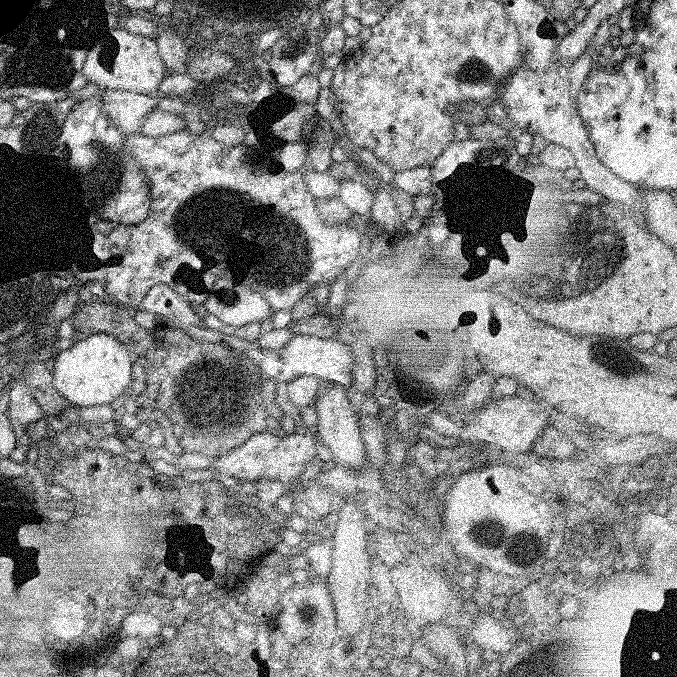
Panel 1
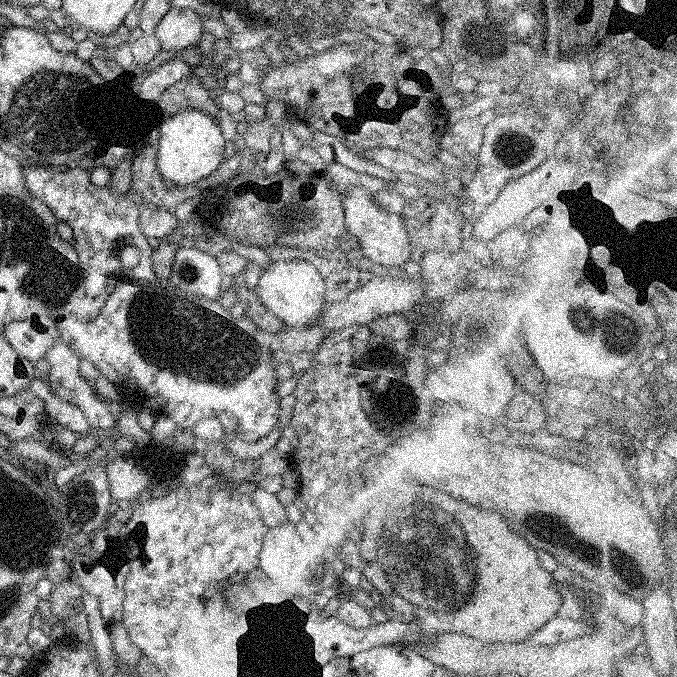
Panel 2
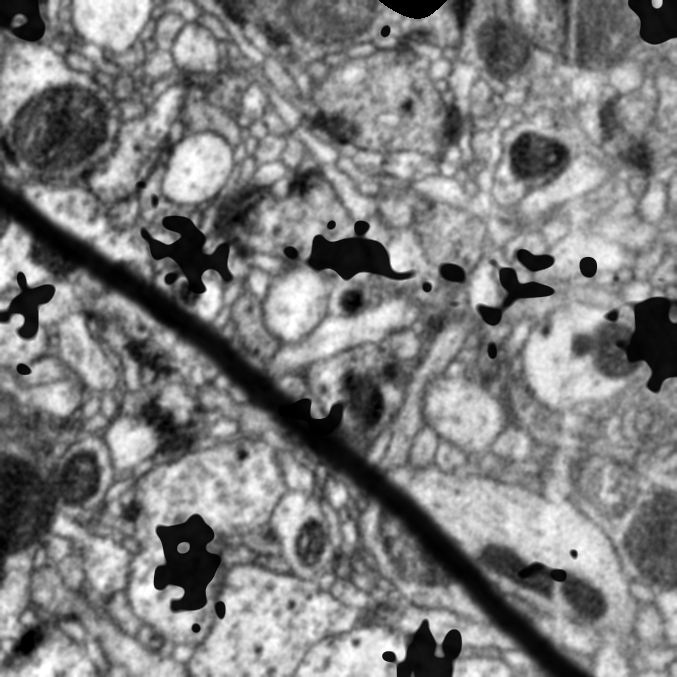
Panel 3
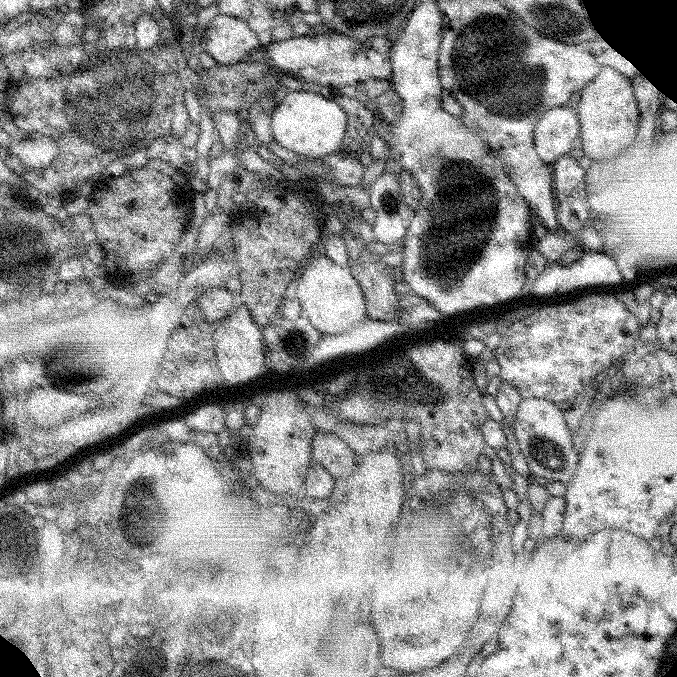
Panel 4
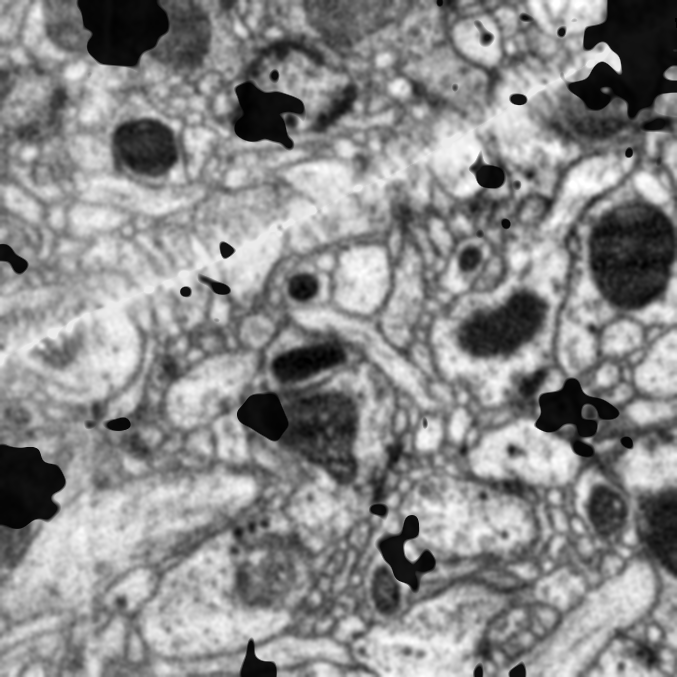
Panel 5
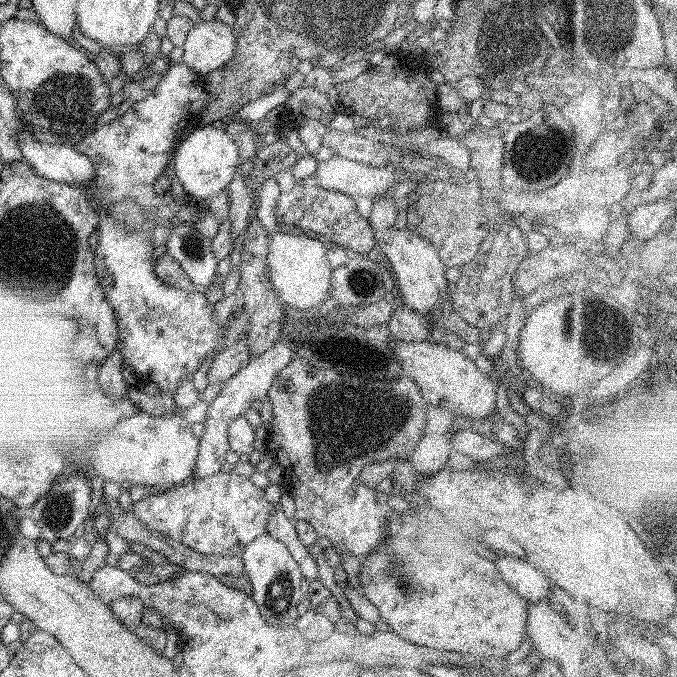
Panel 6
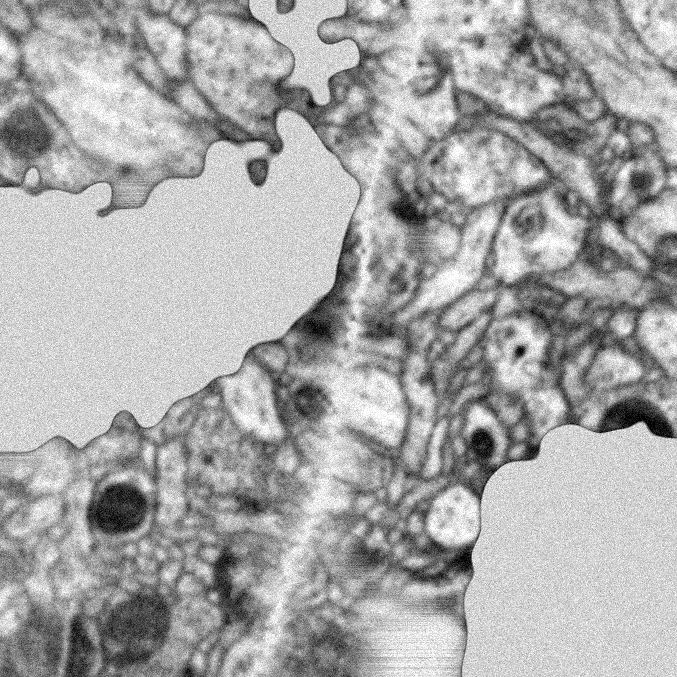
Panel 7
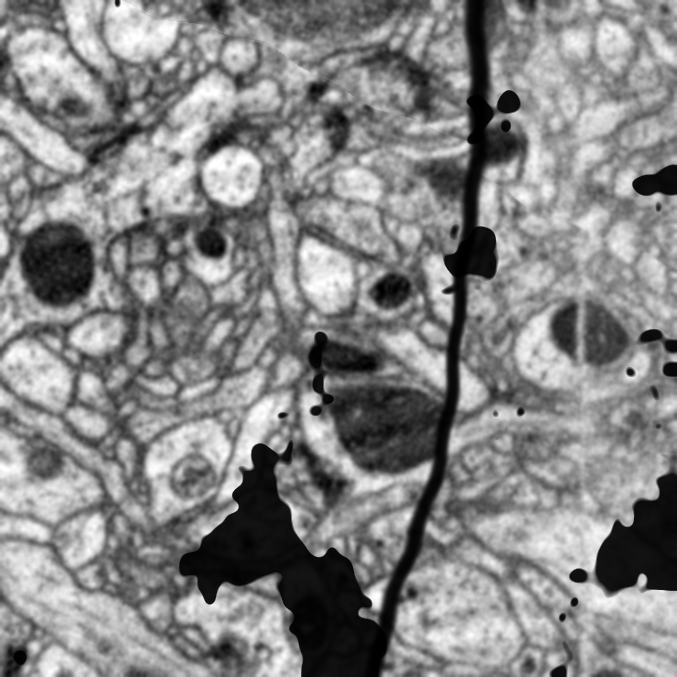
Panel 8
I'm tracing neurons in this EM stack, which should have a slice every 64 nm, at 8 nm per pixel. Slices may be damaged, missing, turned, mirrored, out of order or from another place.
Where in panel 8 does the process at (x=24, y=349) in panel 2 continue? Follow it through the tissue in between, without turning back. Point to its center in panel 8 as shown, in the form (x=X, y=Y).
(x=103, y=335)

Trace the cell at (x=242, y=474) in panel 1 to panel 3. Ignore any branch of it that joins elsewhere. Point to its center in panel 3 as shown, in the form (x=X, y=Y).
(x=396, y=255)

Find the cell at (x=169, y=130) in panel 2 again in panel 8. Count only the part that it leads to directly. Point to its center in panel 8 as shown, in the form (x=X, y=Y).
(x=231, y=177)

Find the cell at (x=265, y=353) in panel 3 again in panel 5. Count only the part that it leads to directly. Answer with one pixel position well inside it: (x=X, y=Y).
(x=405, y=305)

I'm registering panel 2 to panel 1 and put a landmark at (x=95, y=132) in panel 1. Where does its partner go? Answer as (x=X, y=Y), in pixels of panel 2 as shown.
(x=19, y=294)

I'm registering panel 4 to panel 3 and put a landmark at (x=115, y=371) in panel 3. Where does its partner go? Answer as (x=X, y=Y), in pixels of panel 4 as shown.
(x=563, y=221)

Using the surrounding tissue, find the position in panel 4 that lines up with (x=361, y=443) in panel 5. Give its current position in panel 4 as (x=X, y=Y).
(x=430, y=361)

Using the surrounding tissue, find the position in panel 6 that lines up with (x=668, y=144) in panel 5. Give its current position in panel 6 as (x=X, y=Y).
(x=0, y=139)

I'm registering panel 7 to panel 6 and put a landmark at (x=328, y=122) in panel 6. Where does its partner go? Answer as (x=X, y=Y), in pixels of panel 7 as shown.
(x=326, y=546)

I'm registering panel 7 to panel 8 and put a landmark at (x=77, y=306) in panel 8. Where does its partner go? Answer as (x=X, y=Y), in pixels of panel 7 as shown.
(x=619, y=401)

